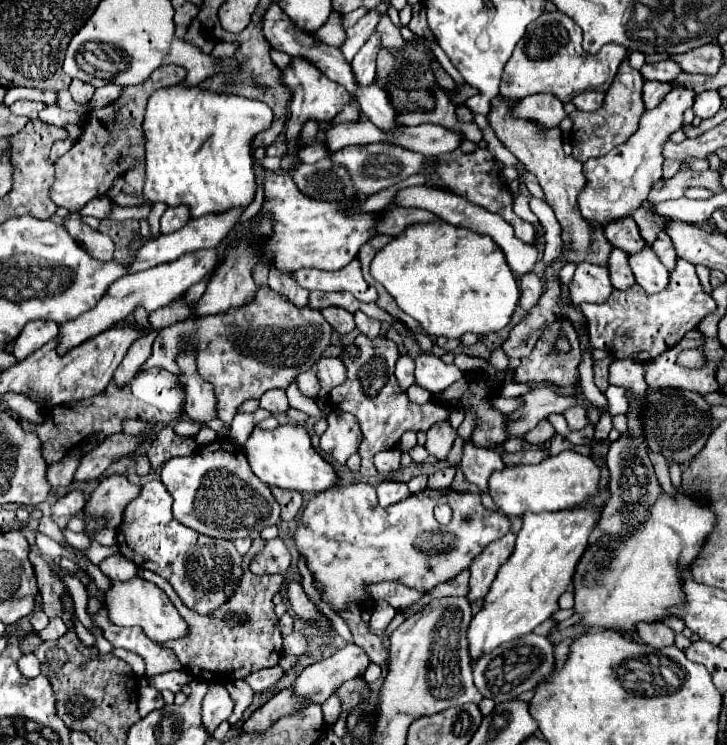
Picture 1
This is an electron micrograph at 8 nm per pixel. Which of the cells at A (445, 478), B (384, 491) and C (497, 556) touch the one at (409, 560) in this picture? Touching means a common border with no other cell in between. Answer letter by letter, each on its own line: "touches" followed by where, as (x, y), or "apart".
A: touches (437, 489)
B: touches (390, 505)
C: touches (487, 546)

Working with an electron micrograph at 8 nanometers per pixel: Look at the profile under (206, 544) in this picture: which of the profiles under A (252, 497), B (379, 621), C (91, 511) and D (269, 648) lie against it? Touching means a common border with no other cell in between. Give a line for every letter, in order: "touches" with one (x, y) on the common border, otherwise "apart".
A: touches (185, 524)
B: apart
C: touches (127, 506)
D: touches (180, 598)

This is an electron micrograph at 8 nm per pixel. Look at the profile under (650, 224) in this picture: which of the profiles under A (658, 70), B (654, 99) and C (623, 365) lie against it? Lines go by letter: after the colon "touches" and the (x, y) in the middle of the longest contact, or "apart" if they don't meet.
A: apart
B: apart
C: apart

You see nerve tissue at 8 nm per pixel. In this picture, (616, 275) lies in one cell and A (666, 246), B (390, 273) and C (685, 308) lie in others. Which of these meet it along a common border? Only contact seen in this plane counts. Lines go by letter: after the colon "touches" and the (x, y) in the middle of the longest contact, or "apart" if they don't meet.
A: apart
B: apart
C: touches (624, 287)

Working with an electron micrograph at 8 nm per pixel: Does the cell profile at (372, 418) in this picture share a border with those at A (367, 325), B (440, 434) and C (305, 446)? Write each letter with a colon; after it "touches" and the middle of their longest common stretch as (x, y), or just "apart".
A: touches (368, 337)
B: touches (435, 424)
C: apart

